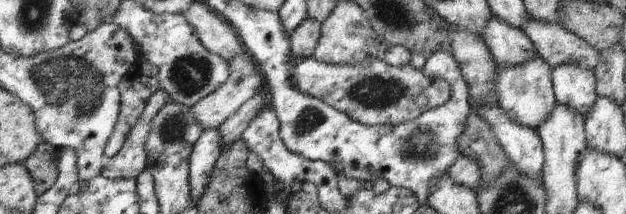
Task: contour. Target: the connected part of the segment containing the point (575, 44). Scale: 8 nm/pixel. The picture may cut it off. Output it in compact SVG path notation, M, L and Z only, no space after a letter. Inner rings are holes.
M528 17L528 22L522 29L532 41L538 55L552 68L561 64L576 64L594 71L598 61L601 61L600 52L563 29L559 23L540 22Z

